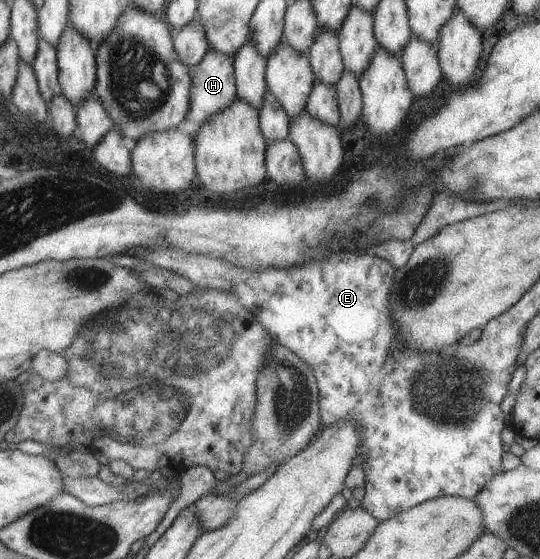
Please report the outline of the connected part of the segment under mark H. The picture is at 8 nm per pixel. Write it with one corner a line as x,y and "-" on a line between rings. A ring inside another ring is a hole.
208,48
207,53
194,65
189,68
190,75
190,108
186,113
187,119
193,123
192,139
196,129
210,118
211,114
230,106
237,98
234,78
233,56
221,54
220,51

